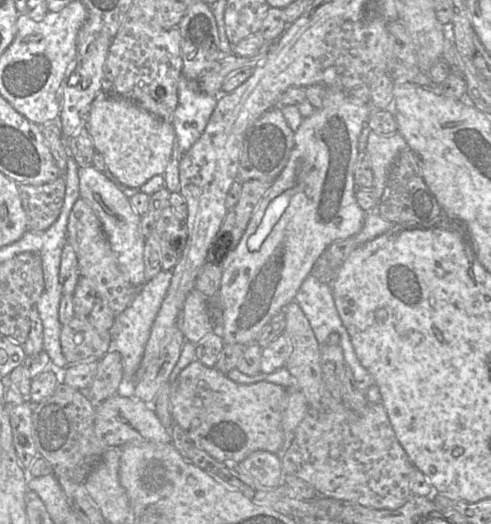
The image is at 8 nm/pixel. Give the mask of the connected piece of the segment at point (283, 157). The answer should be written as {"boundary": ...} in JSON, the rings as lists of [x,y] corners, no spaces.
{"boundary":[[[279,107],[265,112],[247,131],[239,159],[238,179],[275,180],[286,166],[294,142],[294,132]]]}

